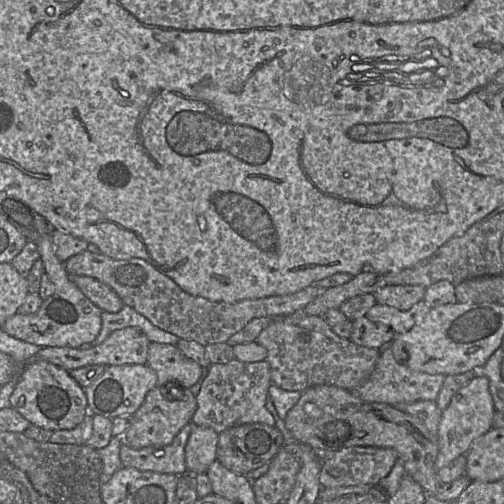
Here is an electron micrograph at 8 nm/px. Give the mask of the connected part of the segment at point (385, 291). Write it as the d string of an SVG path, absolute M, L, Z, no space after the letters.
M387 285L377 289L373 295L378 304L407 311L423 300L425 291L426 287L422 285Z

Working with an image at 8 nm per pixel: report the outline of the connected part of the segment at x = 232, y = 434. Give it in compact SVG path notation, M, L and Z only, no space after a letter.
M239 424L219 433L216 459L234 473L247 474L270 463L283 445L283 435L275 426Z

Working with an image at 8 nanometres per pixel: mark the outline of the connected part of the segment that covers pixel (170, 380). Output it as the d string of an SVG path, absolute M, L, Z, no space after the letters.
M150 342L148 349L147 365L157 374L157 387L163 388L173 384L181 393L181 389L189 389L197 383L202 374L202 366L186 358L176 345Z

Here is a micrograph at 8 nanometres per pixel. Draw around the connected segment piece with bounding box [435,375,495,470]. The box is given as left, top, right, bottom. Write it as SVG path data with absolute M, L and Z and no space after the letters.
M476 375L454 394L447 408L440 414L436 470L447 466L460 455L466 455L472 442L492 428L494 413L493 399L489 392L489 380L483 375Z

